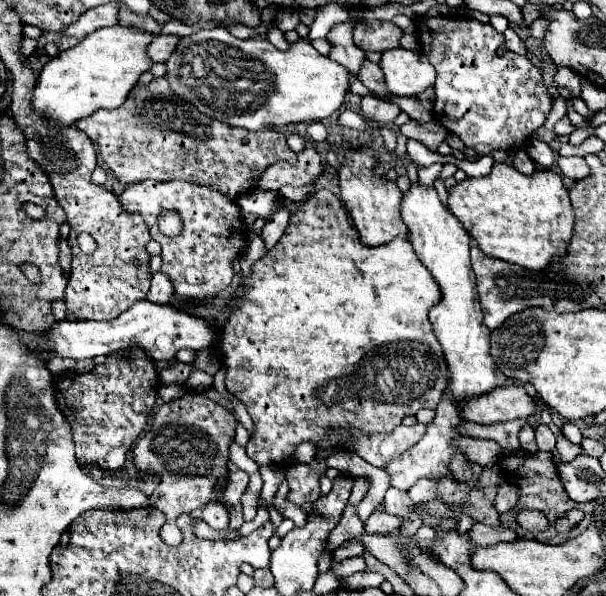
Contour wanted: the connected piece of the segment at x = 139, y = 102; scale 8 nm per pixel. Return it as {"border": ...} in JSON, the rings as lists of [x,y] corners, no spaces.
{"border":[[[167,78],[137,84],[121,108],[97,110],[77,120],[75,126],[99,146],[103,162],[123,184],[143,180],[189,180],[219,190],[233,200],[253,188],[259,172],[265,172],[273,162],[297,162],[297,154],[287,146],[283,132],[271,128],[251,132],[219,122],[177,96]]]}

